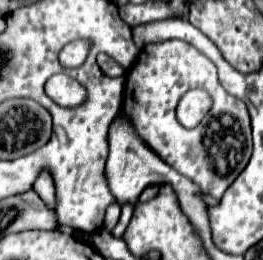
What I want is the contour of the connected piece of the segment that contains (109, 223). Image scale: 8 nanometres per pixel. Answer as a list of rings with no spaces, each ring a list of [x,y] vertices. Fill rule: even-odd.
[[[112,204],[108,210],[108,216],[106,216],[106,222],[104,222],[104,230],[112,232],[114,226],[118,224],[118,218],[120,218],[120,204]]]

